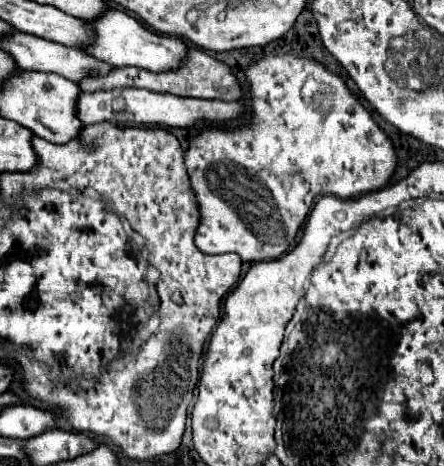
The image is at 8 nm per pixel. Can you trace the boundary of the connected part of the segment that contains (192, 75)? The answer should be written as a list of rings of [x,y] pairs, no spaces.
[[[192,48],[188,52],[188,58],[184,60],[182,68],[174,72],[160,72],[154,74],[144,68],[118,68],[118,72],[112,72],[110,76],[100,76],[94,80],[82,80],[78,84],[82,92],[98,92],[98,90],[116,90],[116,88],[144,88],[152,92],[166,92],[182,98],[204,98],[204,100],[222,100],[222,102],[238,102],[244,98],[244,92],[240,88],[240,82],[234,72],[224,62],[218,62],[216,58],[208,56],[206,52],[200,52]]]

